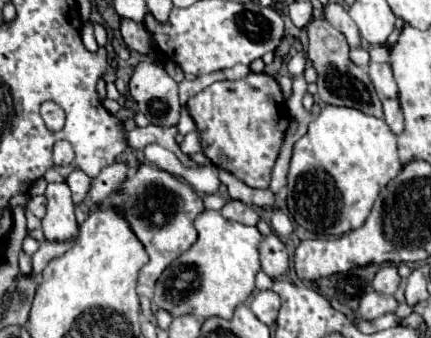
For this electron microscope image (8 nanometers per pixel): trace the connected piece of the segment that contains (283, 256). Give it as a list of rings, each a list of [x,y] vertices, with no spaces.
[[[275,234],[263,236],[263,240],[259,244],[259,258],[261,258],[261,268],[267,276],[277,278],[277,276],[285,274],[285,270],[287,270],[287,248]]]

